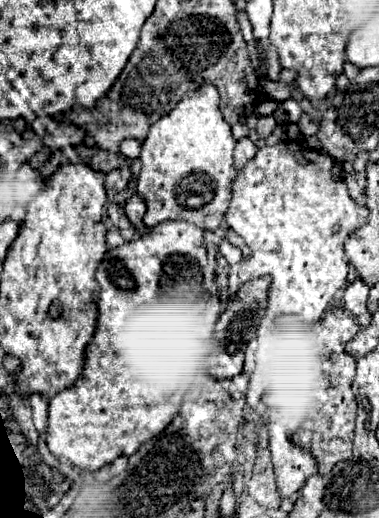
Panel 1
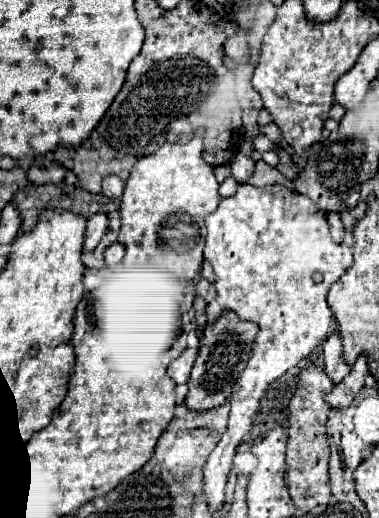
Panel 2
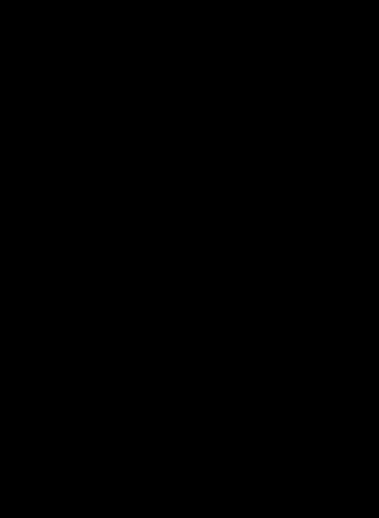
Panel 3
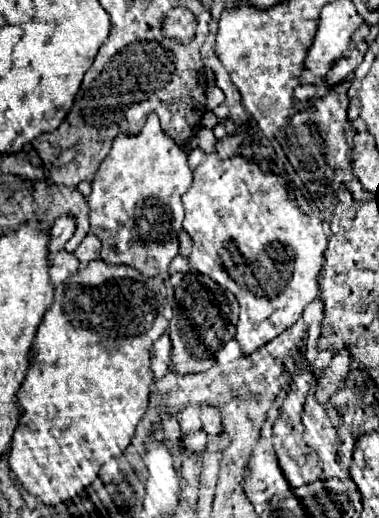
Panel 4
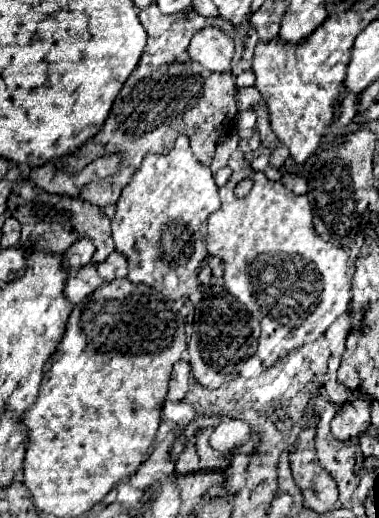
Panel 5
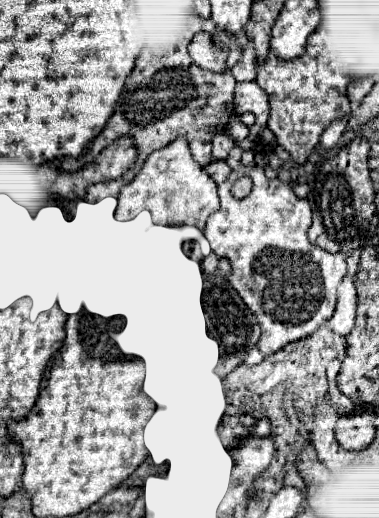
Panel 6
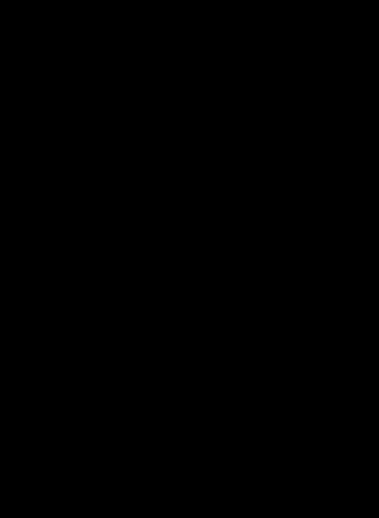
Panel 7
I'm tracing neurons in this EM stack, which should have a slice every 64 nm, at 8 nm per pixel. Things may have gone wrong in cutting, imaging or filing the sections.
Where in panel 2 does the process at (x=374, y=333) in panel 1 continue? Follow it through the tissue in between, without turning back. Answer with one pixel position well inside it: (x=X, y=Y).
(x=343, y=395)

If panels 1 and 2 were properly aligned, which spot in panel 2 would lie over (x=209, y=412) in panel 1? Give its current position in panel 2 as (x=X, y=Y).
(x=185, y=454)

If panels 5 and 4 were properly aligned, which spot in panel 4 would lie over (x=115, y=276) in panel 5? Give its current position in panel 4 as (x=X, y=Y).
(x=91, y=260)

